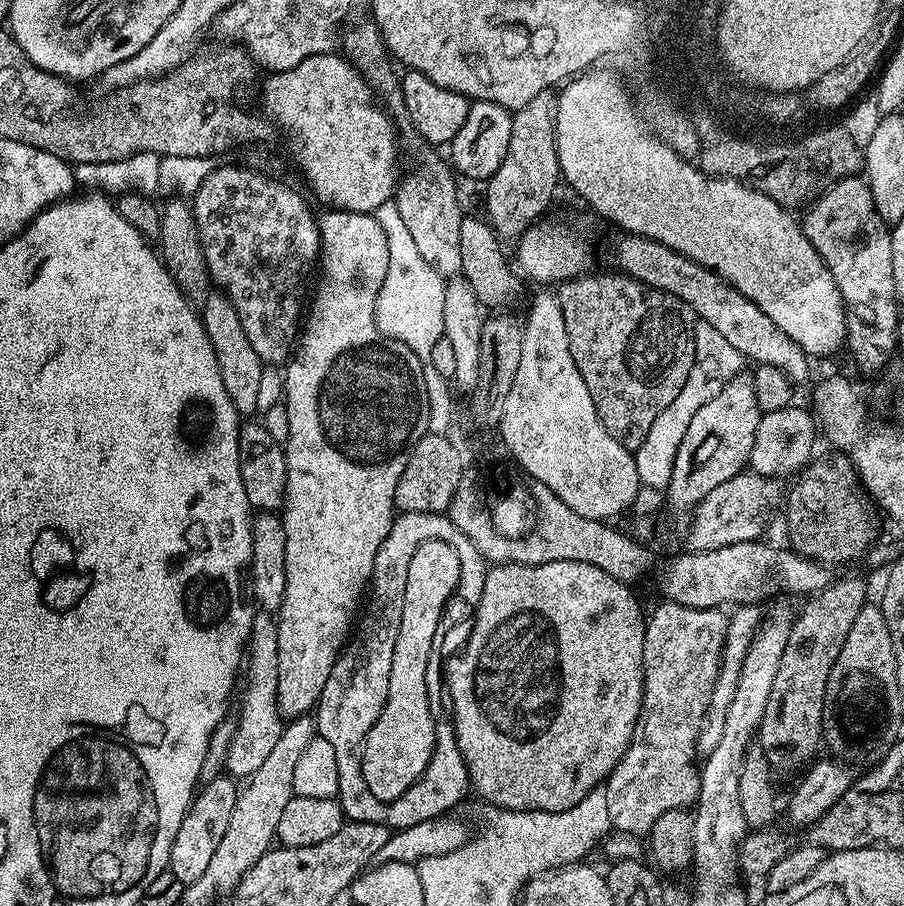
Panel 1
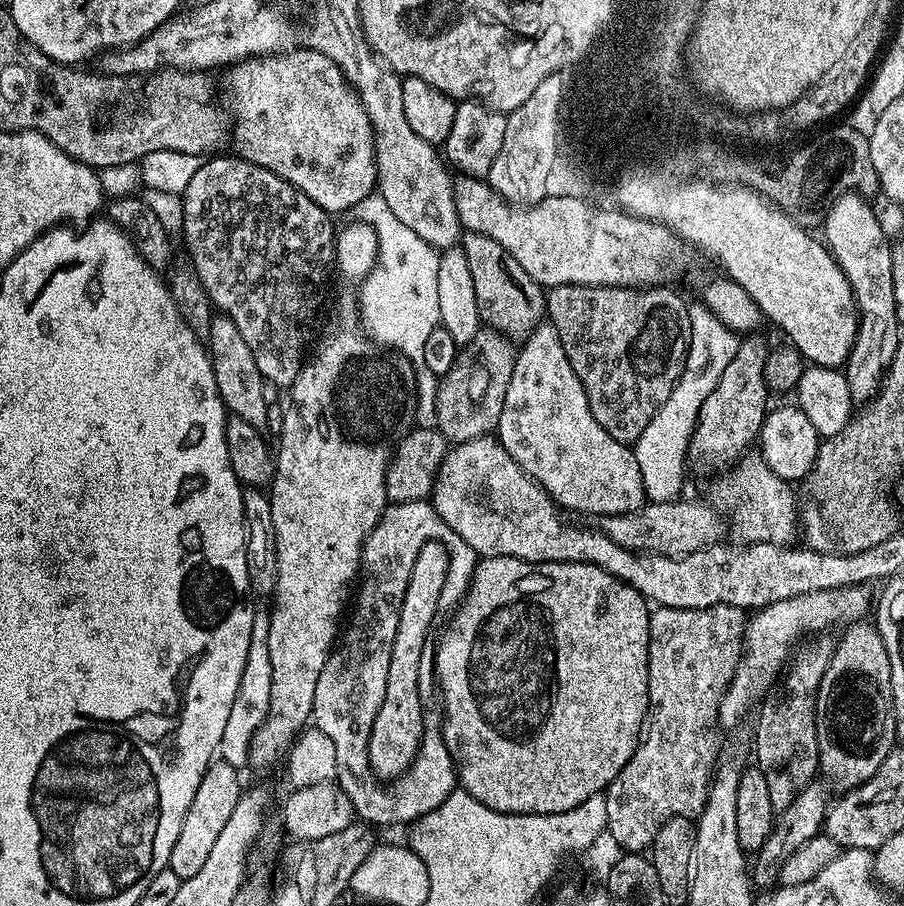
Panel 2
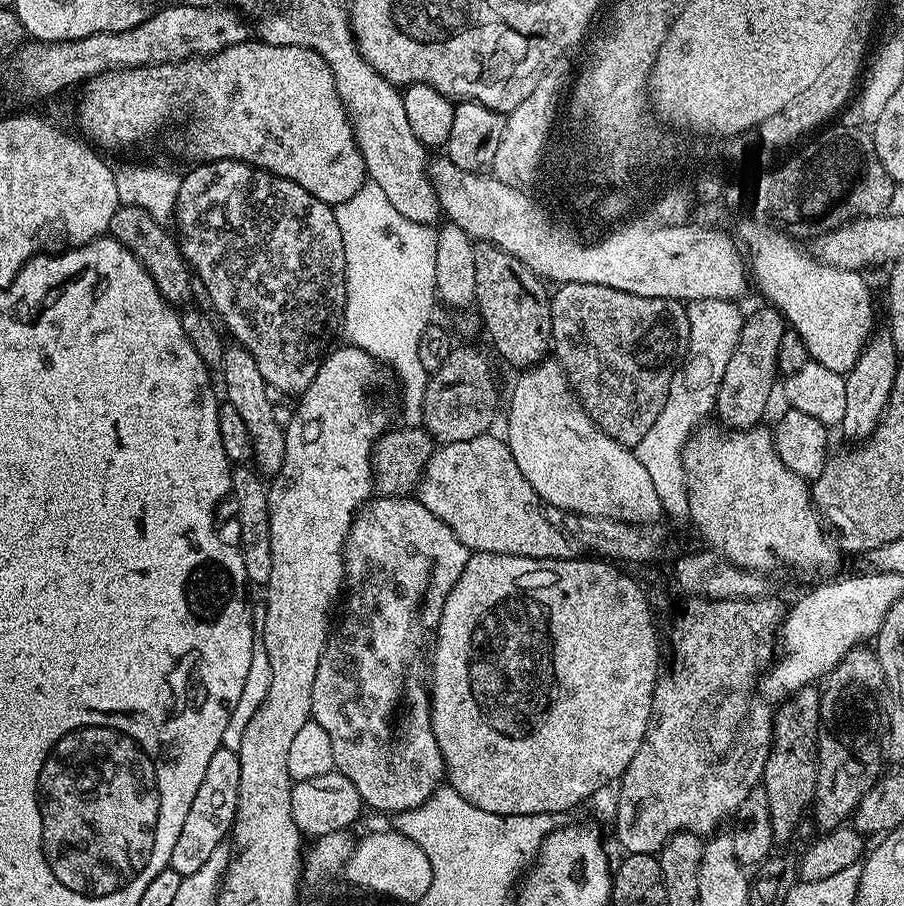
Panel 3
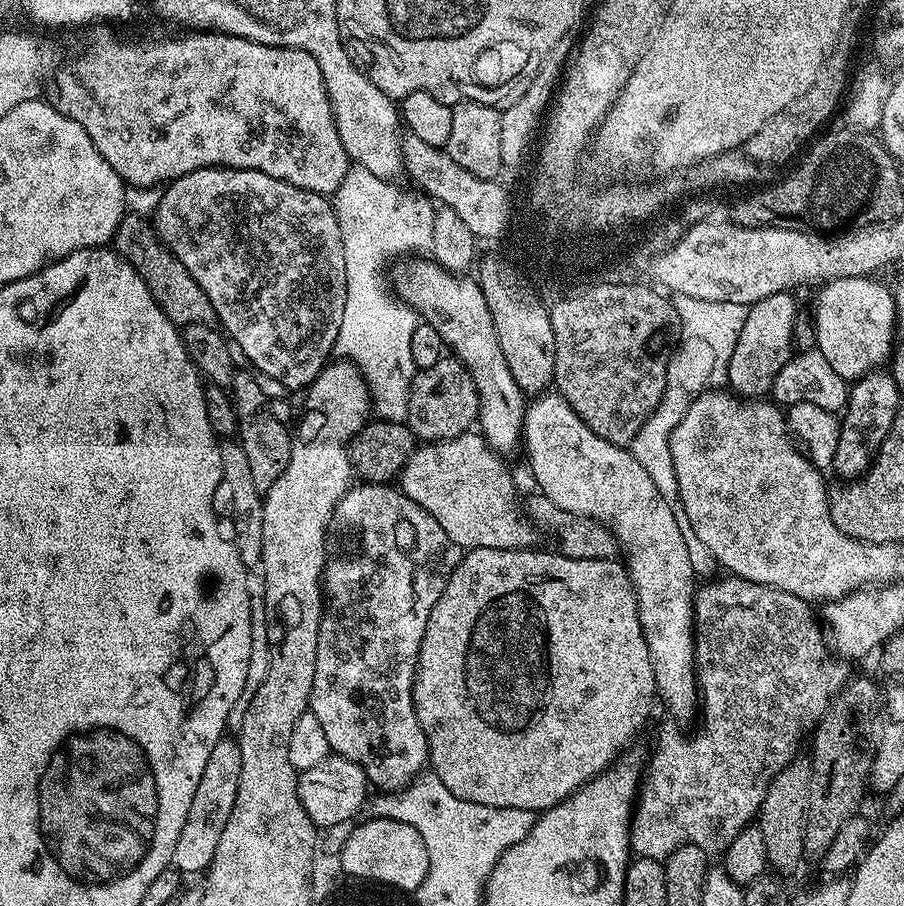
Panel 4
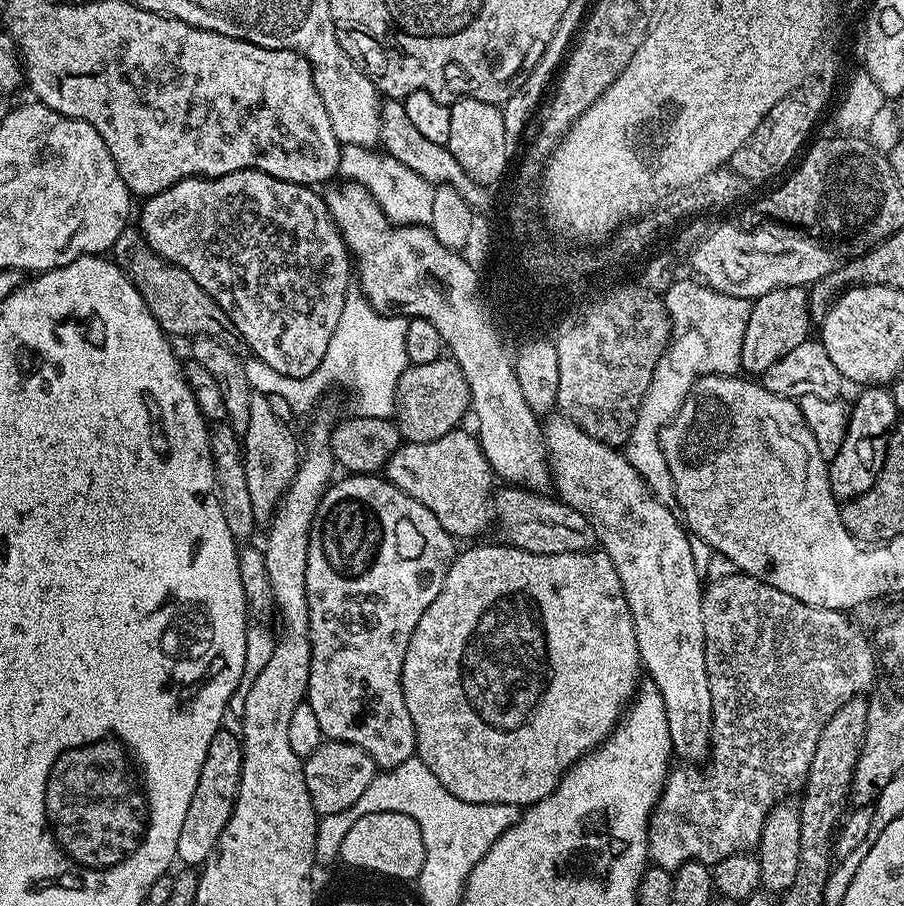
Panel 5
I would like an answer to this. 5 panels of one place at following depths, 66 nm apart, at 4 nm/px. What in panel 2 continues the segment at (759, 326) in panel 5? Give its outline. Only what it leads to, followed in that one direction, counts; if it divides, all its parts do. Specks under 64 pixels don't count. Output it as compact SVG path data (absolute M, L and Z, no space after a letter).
M748 334L741 339L734 358L730 358L730 366L726 366L726 370L722 370L722 378L718 378L718 386L714 386L714 390L710 390L710 398L702 402L696 429L688 443L691 471L693 468L700 476L707 472L719 473L745 455L751 444L753 447L757 443L764 419L770 411L770 393L764 381L769 351L769 345L764 345L760 334Z

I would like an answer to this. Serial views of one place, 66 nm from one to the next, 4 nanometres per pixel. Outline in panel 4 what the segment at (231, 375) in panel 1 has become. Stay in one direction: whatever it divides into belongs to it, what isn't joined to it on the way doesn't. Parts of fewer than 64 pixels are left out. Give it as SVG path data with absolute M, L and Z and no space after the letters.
M237 371L233 375L230 395L236 406L238 442L246 450L246 459L250 461L254 486L258 486L258 490L263 494L274 486L278 474L286 470L286 462L290 462L292 432L276 417L270 399L262 390L262 386L258 386L256 376L251 371L248 372Z

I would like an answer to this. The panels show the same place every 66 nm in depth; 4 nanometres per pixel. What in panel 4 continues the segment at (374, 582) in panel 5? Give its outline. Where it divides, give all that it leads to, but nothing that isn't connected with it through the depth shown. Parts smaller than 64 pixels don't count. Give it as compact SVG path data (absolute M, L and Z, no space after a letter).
M367 482L357 483L349 488L347 494L341 496L340 501L337 502L332 512L330 543L326 552L328 557L324 562L322 581L324 617L320 620L318 630L318 662L314 662L314 686L310 697L310 711L314 714L314 718L318 718L326 734L329 749L335 755L344 756L350 762L362 766L373 789L380 792L398 792L421 775L428 764L426 734L418 722L412 697L412 687L416 681L416 660L420 657L420 643L426 634L426 622L430 618L430 610L434 610L434 602L438 602L448 577L460 562L462 552L454 542L450 542L450 538L446 538L446 530L442 530L442 526L438 526L438 522L434 522L434 518L430 518L430 514L426 514L426 510L422 510L422 506L418 506L418 502L414 502L405 492L401 492L399 487Z

